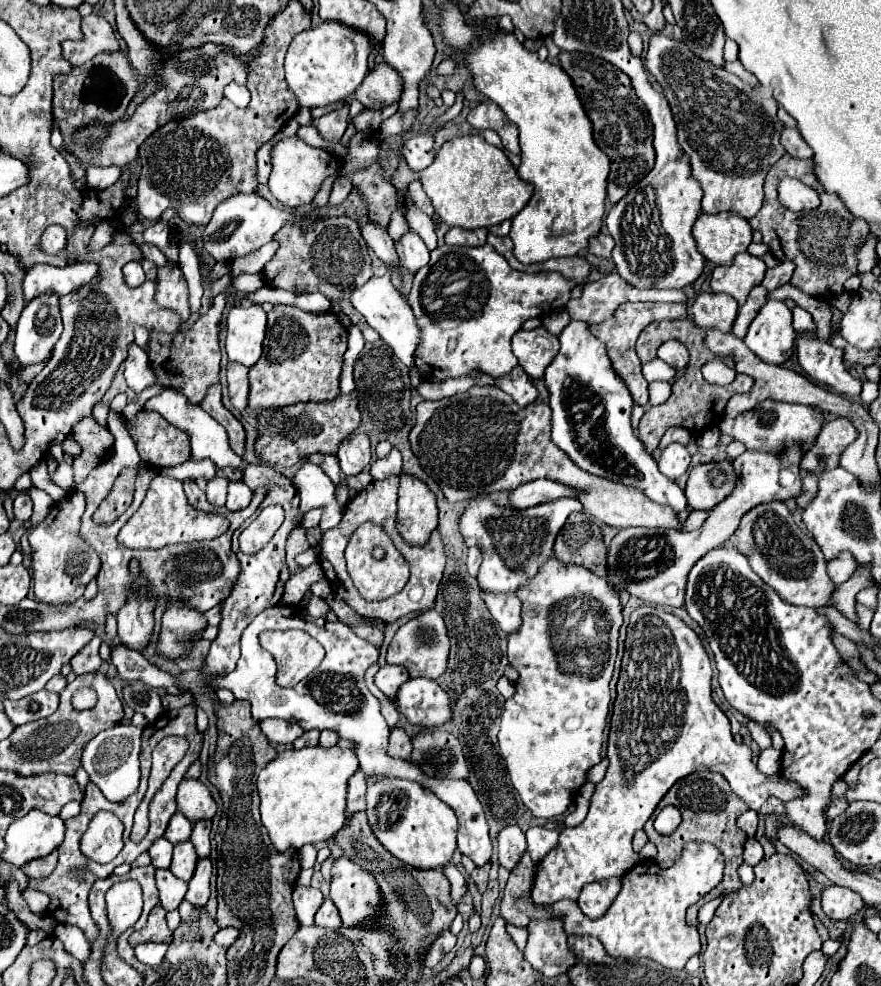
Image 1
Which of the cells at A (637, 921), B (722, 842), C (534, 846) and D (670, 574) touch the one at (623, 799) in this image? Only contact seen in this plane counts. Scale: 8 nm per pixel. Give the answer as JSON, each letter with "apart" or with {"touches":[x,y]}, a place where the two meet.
{"A":{"touches":[554,900]},"B":{"touches":[695,772]},"C":{"touches":[553,847]},"D":{"touches":[656,606]}}

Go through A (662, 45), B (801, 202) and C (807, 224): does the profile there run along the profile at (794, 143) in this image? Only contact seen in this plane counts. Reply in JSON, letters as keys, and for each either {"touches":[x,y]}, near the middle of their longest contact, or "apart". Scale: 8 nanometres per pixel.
{"A":{"touches":[780,140]},"B":"apart","C":{"touches":[797,157]}}

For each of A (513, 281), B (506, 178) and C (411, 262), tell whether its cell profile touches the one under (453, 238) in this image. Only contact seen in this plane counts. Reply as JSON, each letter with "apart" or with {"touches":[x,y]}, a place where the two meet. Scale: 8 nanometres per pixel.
{"A":{"touches":[465,245]},"B":{"touches":[468,229]},"C":"apart"}

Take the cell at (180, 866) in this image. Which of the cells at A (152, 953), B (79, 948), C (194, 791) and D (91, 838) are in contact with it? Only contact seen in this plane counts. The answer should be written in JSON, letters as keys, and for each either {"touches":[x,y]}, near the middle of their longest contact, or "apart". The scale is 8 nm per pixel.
{"A":"apart","B":"apart","C":"apart","D":"apart"}

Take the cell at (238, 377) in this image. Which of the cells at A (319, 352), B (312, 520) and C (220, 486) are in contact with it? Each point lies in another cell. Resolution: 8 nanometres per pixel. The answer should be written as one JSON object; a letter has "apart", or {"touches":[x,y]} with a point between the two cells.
{"A":{"touches":[249,387]},"B":"apart","C":"apart"}

